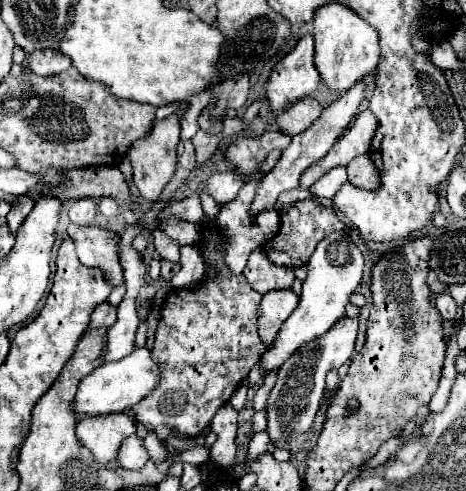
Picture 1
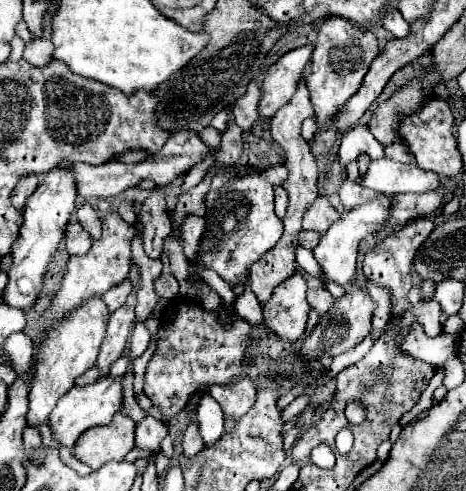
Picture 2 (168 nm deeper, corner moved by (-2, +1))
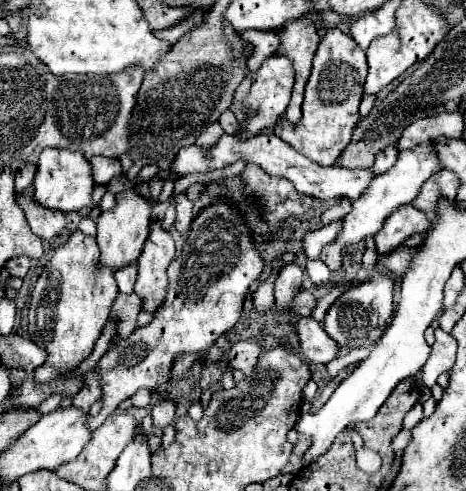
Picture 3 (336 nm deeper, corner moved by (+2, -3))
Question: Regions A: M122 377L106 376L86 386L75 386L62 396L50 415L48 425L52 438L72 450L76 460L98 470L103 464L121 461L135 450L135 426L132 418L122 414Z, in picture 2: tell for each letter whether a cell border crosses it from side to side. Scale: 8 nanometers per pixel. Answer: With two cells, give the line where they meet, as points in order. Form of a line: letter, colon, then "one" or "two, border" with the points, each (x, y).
A: two, border (119, 410), (107, 424), (90, 427), (84, 431), (77, 438), (76, 443), (71, 449)

